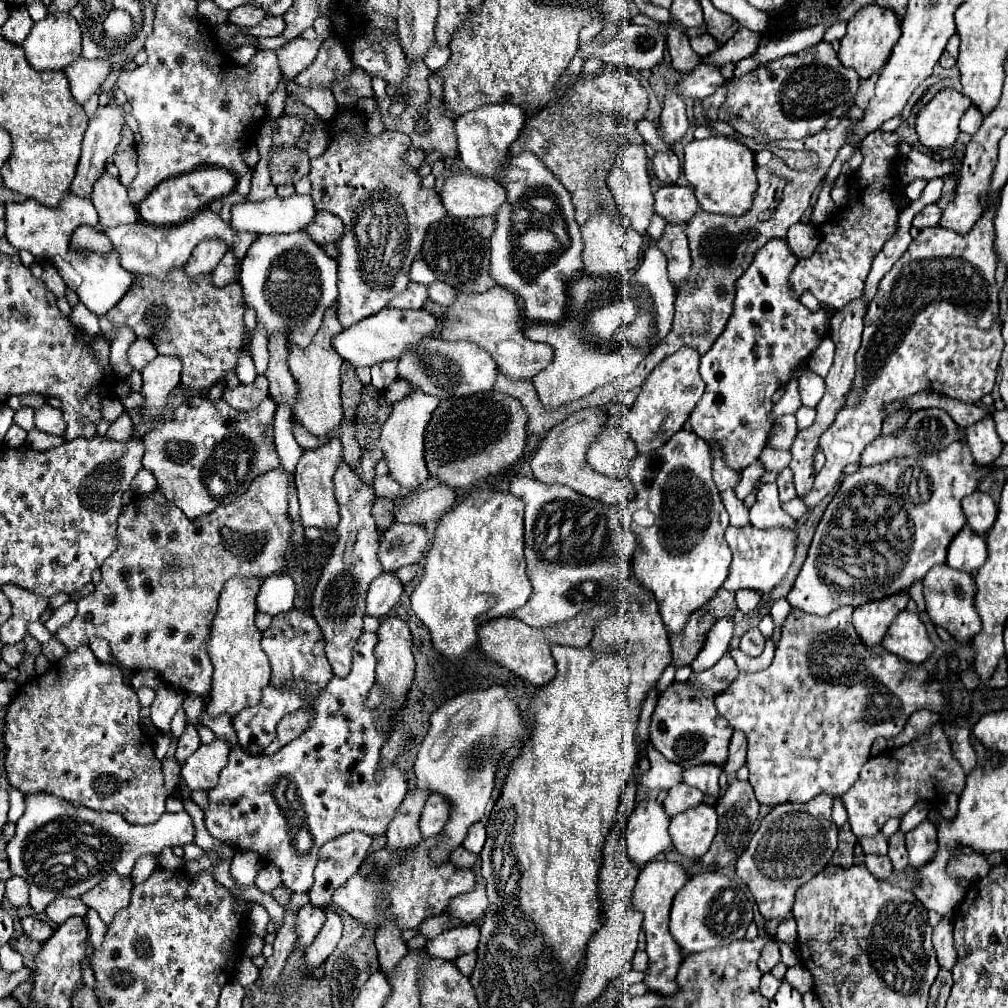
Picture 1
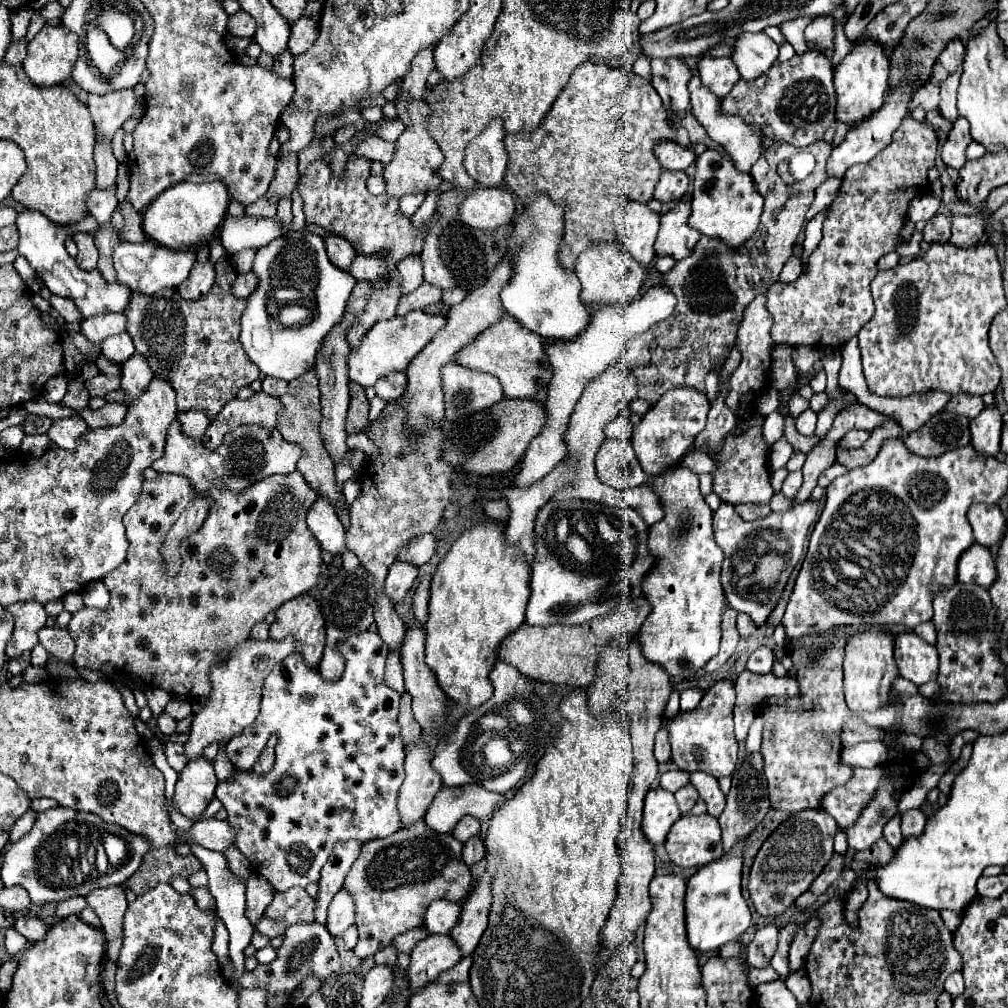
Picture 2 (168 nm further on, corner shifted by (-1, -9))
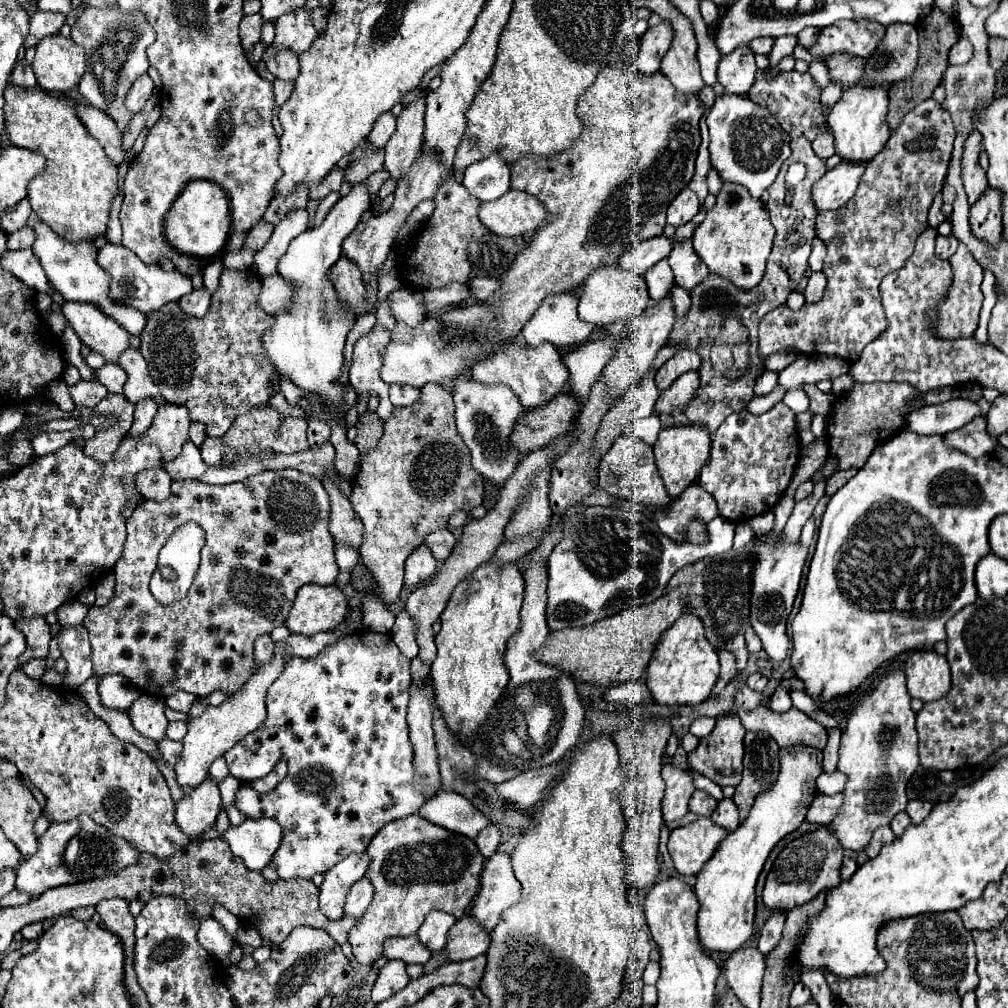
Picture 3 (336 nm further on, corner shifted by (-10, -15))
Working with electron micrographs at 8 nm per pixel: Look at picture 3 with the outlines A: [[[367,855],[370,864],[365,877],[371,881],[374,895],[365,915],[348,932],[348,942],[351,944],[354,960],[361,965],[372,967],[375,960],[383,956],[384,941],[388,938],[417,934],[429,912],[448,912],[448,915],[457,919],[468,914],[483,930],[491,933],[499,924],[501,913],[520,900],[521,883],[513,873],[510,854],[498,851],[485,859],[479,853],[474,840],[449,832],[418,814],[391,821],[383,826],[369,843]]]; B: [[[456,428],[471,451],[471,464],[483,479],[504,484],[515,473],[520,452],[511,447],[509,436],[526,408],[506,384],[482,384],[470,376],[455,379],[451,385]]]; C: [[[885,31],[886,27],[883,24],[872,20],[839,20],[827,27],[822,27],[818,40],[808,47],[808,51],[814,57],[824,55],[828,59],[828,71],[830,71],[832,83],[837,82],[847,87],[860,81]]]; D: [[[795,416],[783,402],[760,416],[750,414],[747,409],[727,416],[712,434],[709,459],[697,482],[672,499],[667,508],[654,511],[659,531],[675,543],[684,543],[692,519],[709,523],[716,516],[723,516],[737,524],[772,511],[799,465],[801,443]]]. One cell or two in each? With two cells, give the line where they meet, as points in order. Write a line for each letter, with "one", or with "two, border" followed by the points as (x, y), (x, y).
A: two, border (486, 859), (479, 874), (478, 892), (471, 902), (467, 913)
B: one
C: two, border (869, 57), (861, 57), (849, 53), (834, 53), (827, 58)
D: two, border (697, 481), (715, 500), (718, 515)

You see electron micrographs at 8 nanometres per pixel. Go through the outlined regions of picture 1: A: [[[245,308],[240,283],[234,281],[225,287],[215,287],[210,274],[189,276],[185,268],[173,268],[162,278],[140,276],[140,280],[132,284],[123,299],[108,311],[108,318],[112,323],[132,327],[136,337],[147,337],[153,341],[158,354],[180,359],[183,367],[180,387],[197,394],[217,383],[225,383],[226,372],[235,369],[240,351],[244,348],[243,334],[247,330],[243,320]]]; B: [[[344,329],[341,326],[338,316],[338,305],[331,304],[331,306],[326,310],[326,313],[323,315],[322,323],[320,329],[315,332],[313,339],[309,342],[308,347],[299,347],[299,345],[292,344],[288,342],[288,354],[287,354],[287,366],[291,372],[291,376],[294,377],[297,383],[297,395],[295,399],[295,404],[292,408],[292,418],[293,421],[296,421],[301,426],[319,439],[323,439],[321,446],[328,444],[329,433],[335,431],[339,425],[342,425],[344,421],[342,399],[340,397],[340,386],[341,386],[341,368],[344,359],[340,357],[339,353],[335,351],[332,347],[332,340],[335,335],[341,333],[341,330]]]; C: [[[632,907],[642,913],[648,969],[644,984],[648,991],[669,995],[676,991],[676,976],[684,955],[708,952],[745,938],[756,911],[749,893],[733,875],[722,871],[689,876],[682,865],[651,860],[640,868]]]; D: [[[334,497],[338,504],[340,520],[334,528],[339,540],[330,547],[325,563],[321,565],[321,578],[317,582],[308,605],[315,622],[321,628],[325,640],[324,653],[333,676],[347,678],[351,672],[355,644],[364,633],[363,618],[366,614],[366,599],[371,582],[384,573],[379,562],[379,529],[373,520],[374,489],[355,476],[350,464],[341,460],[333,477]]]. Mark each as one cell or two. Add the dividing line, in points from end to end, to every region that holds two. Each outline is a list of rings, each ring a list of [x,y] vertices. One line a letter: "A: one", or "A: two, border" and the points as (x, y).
A: one
B: one
C: two, border (689, 876), (675, 893), (669, 909), (669, 931), (683, 955)
D: one

